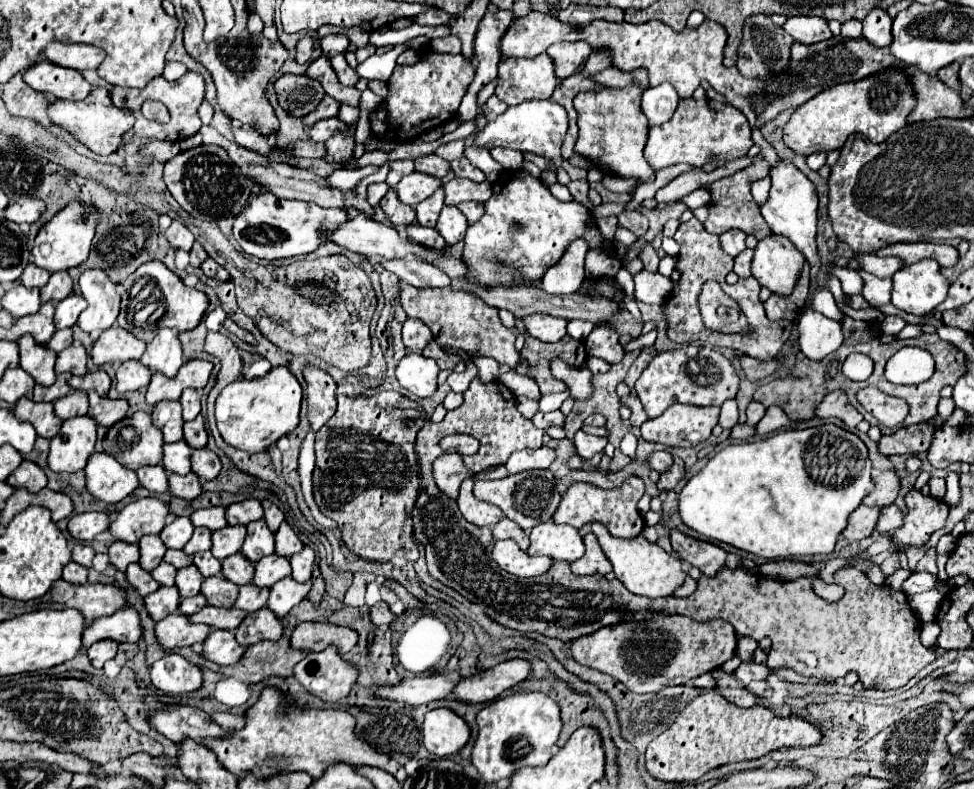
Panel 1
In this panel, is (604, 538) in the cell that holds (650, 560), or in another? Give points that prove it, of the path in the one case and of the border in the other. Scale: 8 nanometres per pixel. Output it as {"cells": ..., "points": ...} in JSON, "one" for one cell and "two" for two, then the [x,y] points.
{"cells":"one","points":[[627,550]]}

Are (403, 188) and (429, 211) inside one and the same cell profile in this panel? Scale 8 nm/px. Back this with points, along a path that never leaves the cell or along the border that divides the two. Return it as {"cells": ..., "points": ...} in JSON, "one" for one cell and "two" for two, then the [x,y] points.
{"cells":"two","points":[[415,207],[424,199],[430,197],[436,189],[441,188]]}

